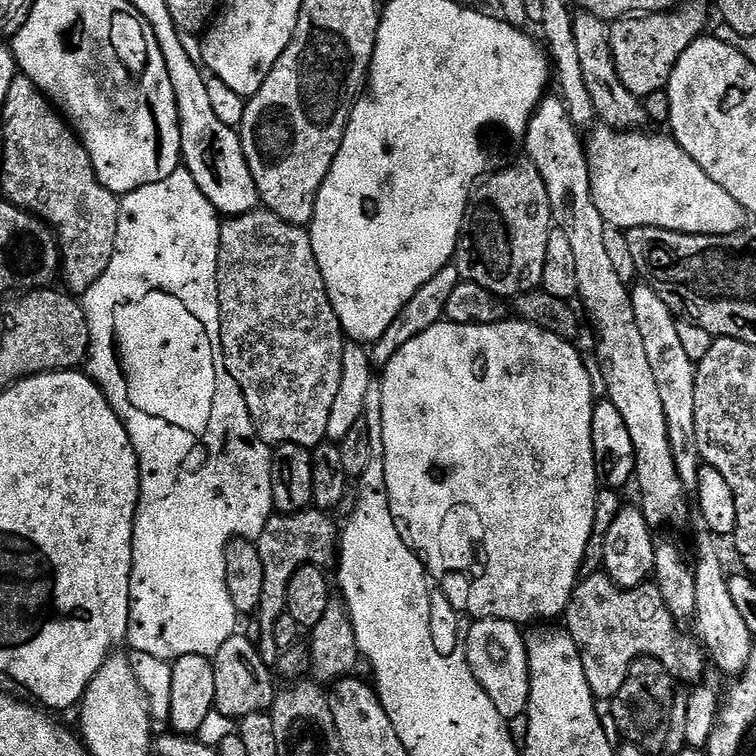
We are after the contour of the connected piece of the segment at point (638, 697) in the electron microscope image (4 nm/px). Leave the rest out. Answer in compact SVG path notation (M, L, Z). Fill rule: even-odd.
M645 654L633 660L622 688L608 706L617 730L646 754L658 754L666 746L678 681L673 667L656 655Z

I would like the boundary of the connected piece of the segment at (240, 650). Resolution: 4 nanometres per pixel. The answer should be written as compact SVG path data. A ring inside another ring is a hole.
M237 634L222 642L222 646L214 653L215 711L224 716L241 718L271 709L278 695L278 688L272 685L273 669L268 667L260 657L260 649L252 644L243 634Z

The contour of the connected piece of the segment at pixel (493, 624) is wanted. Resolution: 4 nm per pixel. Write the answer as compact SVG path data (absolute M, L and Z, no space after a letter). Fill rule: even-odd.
M479 618L471 621L472 629L468 632L466 655L472 667L474 678L490 694L490 702L498 708L498 714L509 722L523 717L528 711L530 694L530 670L528 669L528 645L521 625L511 624L509 620Z

